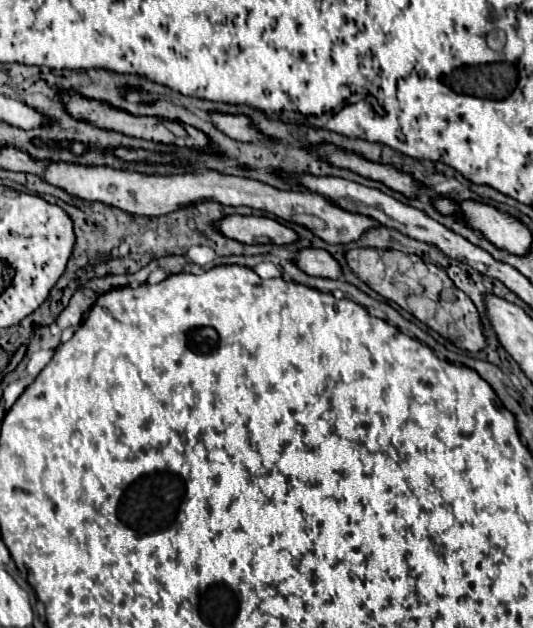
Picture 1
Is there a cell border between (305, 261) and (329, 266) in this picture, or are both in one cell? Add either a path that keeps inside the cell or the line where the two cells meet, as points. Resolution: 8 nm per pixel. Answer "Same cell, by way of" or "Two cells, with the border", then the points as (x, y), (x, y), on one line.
Same cell, by way of (317, 266)

